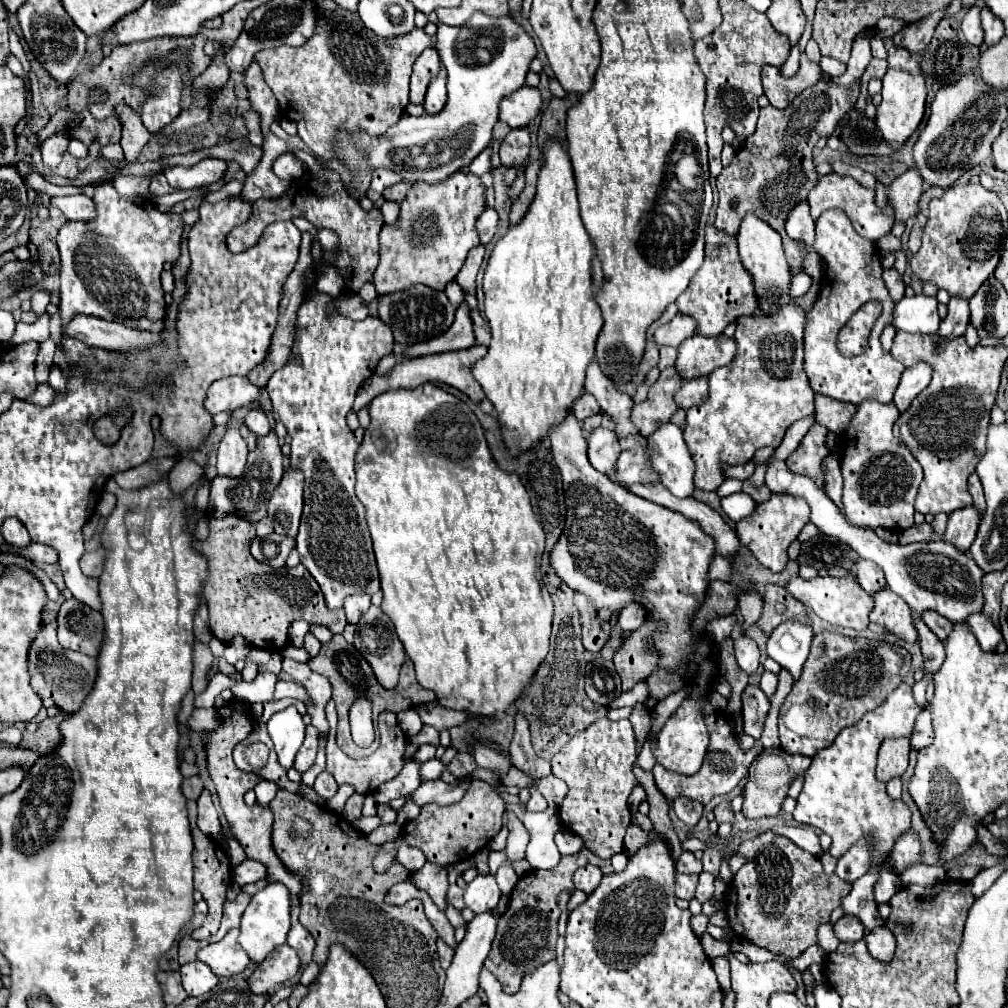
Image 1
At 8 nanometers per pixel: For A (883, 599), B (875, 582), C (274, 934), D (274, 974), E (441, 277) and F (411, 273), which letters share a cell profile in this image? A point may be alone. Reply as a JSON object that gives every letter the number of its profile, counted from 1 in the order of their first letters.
{"A":1,"B":2,"C":3,"D":4,"E":5,"F":5}

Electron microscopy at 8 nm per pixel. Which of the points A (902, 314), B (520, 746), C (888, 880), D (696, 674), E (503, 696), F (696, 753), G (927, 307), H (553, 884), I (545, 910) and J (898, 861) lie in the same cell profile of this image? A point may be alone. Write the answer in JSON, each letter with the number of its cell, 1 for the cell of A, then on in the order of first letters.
{"A":1,"B":2,"C":3,"D":4,"E":5,"F":4,"G":1,"H":6,"I":6,"J":7}

